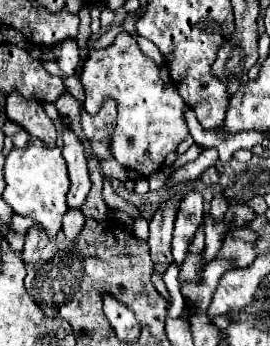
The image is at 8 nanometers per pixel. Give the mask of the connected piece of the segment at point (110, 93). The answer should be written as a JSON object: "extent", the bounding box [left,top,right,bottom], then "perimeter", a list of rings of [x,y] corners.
{"extent":[80,31,188,177],"perimeter":[[[122,31],[106,49],[90,49],[80,81],[86,93],[84,107],[90,115],[98,113],[104,101],[116,101],[118,117],[112,133],[112,155],[122,167],[148,177],[162,169],[164,157],[176,151],[178,143],[188,135],[180,93],[160,79],[158,65],[140,51],[130,33]]]}

